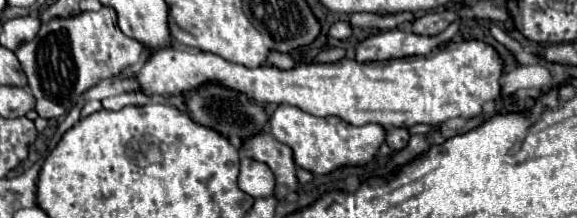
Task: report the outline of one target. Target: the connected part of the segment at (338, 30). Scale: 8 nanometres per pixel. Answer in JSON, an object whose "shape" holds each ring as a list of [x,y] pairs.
{"shape":[[[339,21],[335,23],[328,31],[328,37],[343,41],[352,35],[352,28],[348,22]]]}

